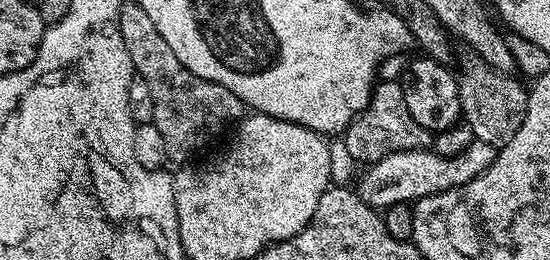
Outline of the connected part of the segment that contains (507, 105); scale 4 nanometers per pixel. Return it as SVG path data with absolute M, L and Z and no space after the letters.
M465 51L465 56L459 57L458 79L460 82L460 97L462 98L462 120L470 126L475 139L486 142L497 150L506 146L514 134L522 126L528 113L529 89L523 88L515 79L515 75L494 70L475 52Z

